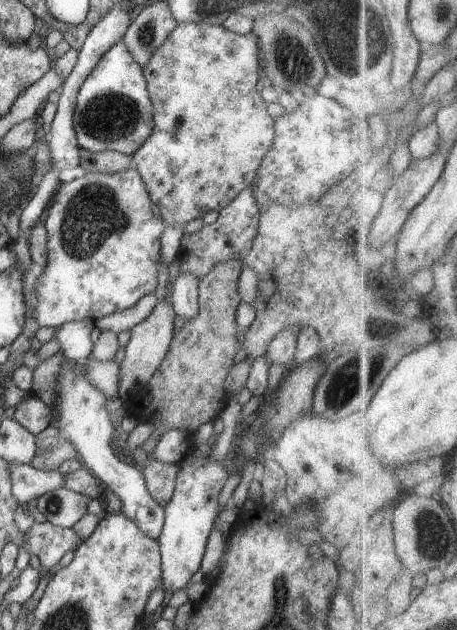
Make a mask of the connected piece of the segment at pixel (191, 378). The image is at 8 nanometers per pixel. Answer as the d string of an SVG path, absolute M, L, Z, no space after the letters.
M231 259L217 264L199 281L198 305L199 314L189 322L185 322L181 331L174 334L169 345L169 350L161 366L152 374L145 386L141 386L151 396L155 409L155 416L151 421L156 424L154 432L141 445L148 453L153 453L160 436L172 428L182 428L193 436L198 428L212 422L223 410L229 394L225 392L223 382L235 363L235 354L242 346L241 338L243 329L237 325L235 311L242 298L238 291L238 278L244 264L239 259Z

